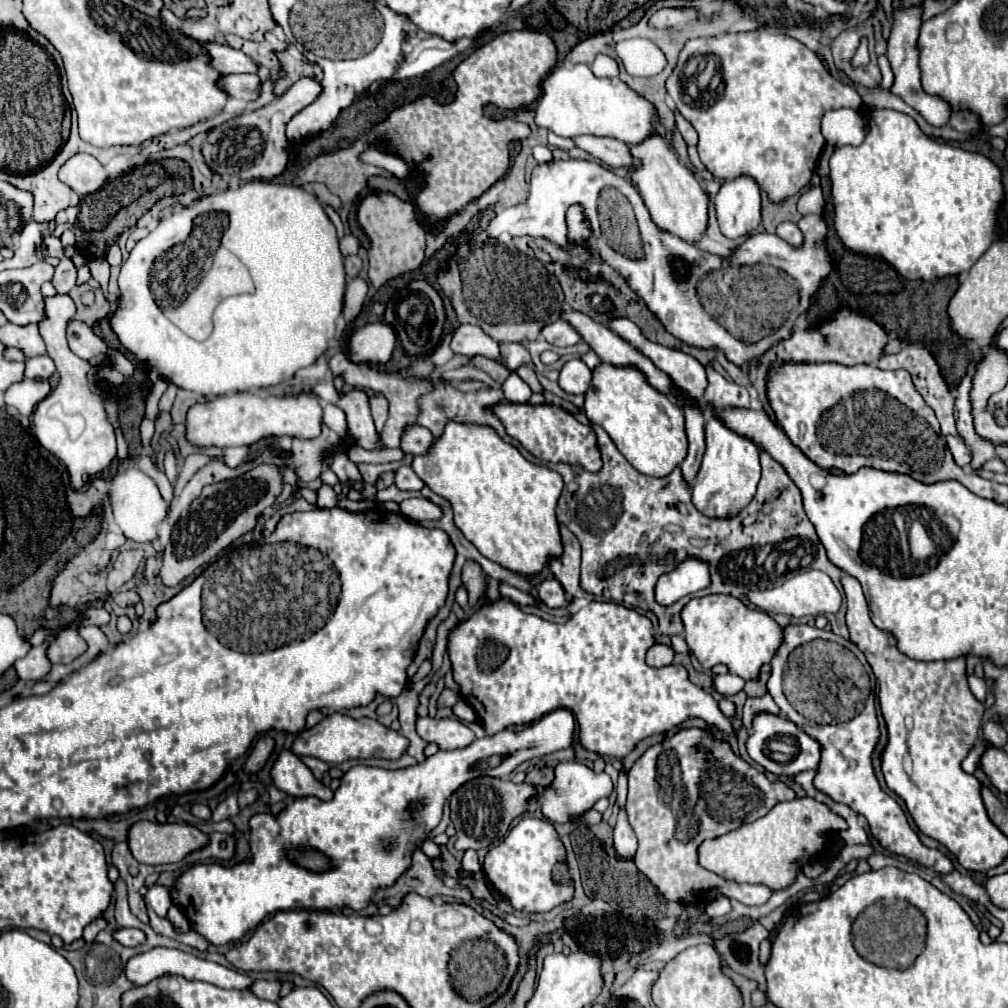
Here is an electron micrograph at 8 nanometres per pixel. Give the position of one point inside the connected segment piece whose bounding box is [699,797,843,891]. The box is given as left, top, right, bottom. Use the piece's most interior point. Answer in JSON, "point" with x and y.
{"point":[769,851]}

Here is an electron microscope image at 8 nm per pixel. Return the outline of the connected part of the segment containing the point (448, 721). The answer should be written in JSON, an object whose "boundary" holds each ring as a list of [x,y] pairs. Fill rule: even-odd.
{"boundary":[[[421,717],[417,719],[417,733],[429,743],[437,743],[439,749],[459,749],[475,741],[475,733],[455,717]]]}

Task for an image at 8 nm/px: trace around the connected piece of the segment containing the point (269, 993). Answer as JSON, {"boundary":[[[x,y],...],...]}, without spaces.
{"boundary":[[[261,979],[261,981],[253,983],[251,991],[253,991],[257,997],[261,997],[261,999],[277,1001],[279,991],[281,991],[281,985],[283,985],[283,981],[281,981],[281,979],[275,979],[275,981],[265,981],[265,979]]]}

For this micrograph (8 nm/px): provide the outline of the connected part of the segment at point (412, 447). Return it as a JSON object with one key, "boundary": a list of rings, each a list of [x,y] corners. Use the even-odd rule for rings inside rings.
{"boundary":[[[413,425],[409,427],[409,431],[405,431],[405,435],[401,437],[401,449],[405,453],[413,453],[413,455],[423,455],[427,453],[427,449],[433,443],[433,435],[427,427],[421,425]]]}

